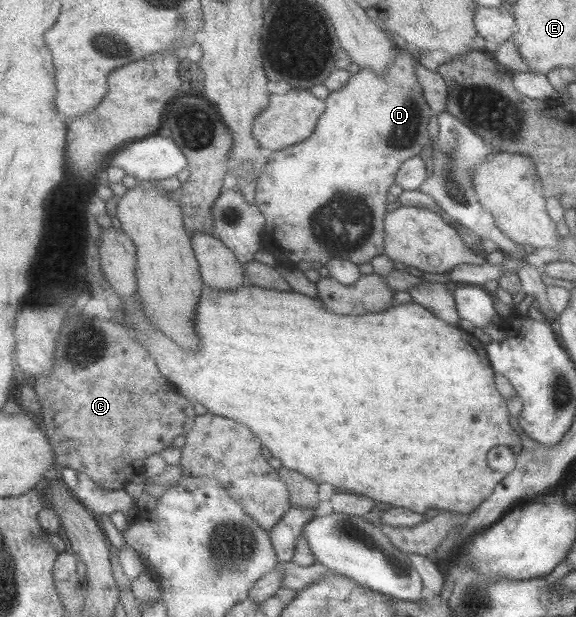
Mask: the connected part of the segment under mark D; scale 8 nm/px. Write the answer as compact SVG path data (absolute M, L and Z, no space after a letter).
M397 48L390 63L385 67L383 76L375 74L374 71L368 68L362 68L357 71L354 75L349 76L348 81L340 89L331 91L324 99L324 111L318 117L314 131L302 143L295 143L292 147L288 146L282 151L274 151L270 157L267 155L267 162L264 163L264 167L255 177L255 204L260 214L264 216L264 220L266 220L262 234L262 248L270 253L279 265L285 266L289 262L298 264L299 261L308 260L319 262L324 266L334 256L351 260L358 265L361 261L370 263L372 257L383 254L383 220L387 213L385 199L388 187L394 183L395 173L398 171L400 164L410 159L410 157L418 155L420 149L430 143L426 125L428 125L428 119L430 119L432 111L426 103L422 88L419 86L415 74L415 63L417 63L417 60L411 54L406 50Z

